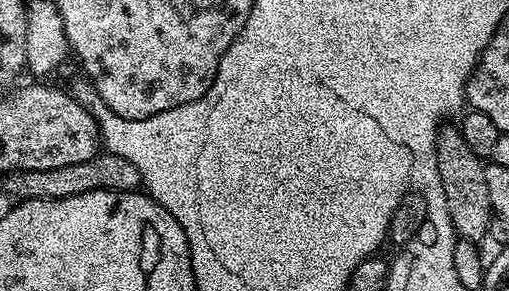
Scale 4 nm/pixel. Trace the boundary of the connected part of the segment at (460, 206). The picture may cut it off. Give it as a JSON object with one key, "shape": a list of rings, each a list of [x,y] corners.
{"shape":[[[444,125],[436,136],[435,147],[437,148],[437,172],[441,176],[441,188],[445,188],[445,205],[449,207],[449,220],[459,238],[467,238],[469,241],[479,244],[487,238],[487,229],[493,217],[489,187],[485,181],[487,166],[484,159],[479,158],[477,152],[473,152],[473,148],[469,148],[469,144],[465,144],[458,125],[446,126]]]}

